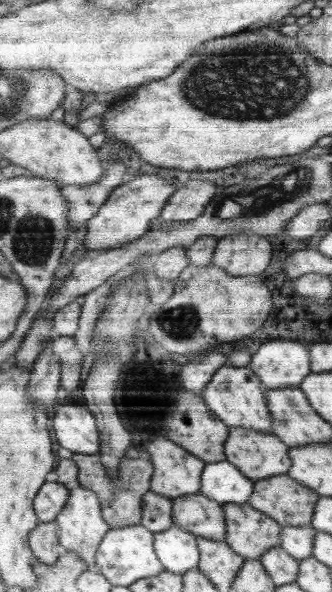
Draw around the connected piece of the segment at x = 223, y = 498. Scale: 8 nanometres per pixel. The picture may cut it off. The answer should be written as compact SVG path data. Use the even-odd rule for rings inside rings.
M229 461L209 463L204 466L201 475L199 494L226 505L249 502L256 483Z

